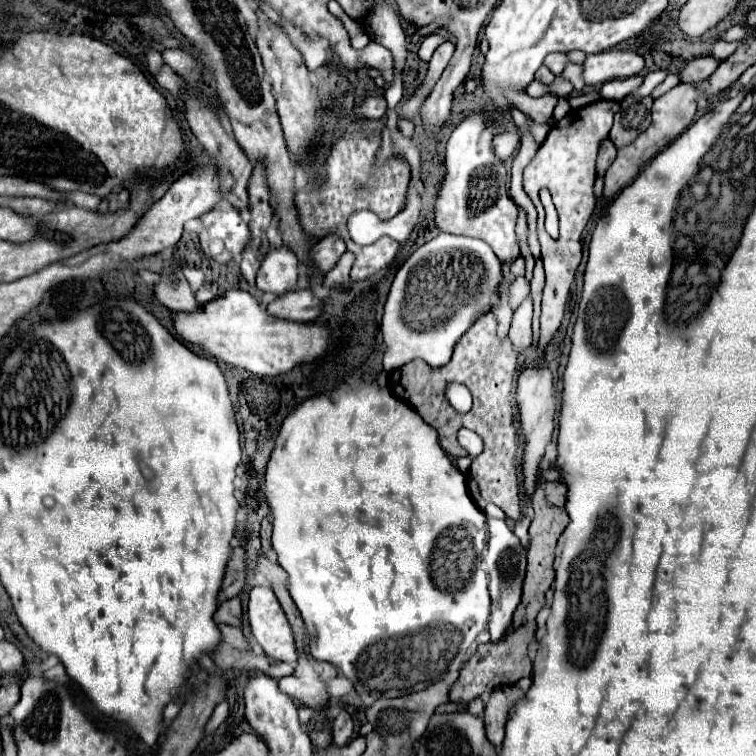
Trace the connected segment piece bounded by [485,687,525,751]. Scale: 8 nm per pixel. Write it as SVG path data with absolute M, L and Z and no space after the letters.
M507 687L507 689L497 689L487 697L485 705L485 731L487 739L491 745L501 751L501 743L505 737L505 723L509 719L509 713L513 711L515 703L525 697L523 691L517 687Z

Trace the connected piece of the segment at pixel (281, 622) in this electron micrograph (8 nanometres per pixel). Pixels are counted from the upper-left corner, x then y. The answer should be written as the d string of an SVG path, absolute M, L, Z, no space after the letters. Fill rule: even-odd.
M253 587L249 593L249 625L263 651L285 663L297 663L297 647L291 625L271 587Z

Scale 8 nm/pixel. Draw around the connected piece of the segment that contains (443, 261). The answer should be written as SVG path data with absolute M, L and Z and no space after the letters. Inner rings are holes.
M439 233L435 239L431 239L429 243L425 243L423 247L419 247L403 265L401 269L397 271L395 279L393 279L393 285L391 285L391 291L389 291L389 297L387 297L387 303L385 303L385 313L383 313L383 321L381 321L381 333L383 333L383 339L385 339L385 355L383 355L383 369L389 373L413 359L423 359L427 365L431 365L433 369L437 367L443 367L449 363L451 359L451 353L453 353L453 347L455 343L461 339L461 335L491 307L491 295L495 293L497 285L501 281L501 263L499 259L495 257L493 249L485 243L485 241L479 241L479 239L471 239L471 237L459 237L459 235L449 235L449 233Z

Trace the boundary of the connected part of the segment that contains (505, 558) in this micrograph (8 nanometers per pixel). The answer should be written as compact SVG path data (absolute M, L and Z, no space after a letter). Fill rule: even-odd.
M487 519L489 527L489 547L485 553L485 569L489 573L489 593L491 593L491 621L489 621L489 633L491 641L499 643L503 635L507 633L513 613L517 605L521 603L521 593L523 593L523 579L525 579L525 567L527 567L527 551L521 547L521 541L515 537L515 533L507 527L505 521L501 519Z

